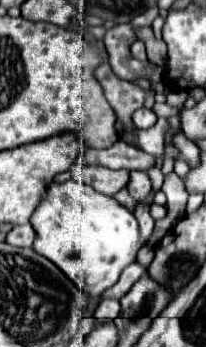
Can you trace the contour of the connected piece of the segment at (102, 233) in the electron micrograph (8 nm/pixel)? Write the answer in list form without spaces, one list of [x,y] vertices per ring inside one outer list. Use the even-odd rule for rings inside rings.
[[[66,180],[62,184],[50,182],[44,198],[30,216],[30,224],[36,230],[34,250],[52,260],[78,290],[84,290],[96,302],[98,296],[118,280],[122,268],[136,260],[140,248],[134,214],[118,204],[116,198],[104,196],[78,180]]]

